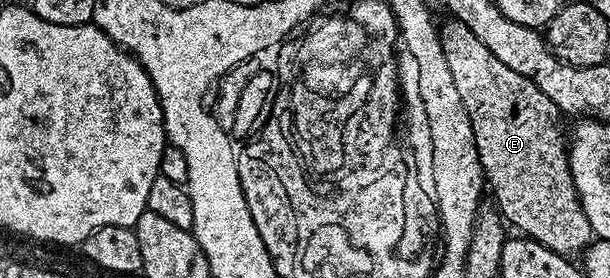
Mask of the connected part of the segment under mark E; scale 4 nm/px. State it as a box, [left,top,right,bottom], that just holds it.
[439,19,593,254]

